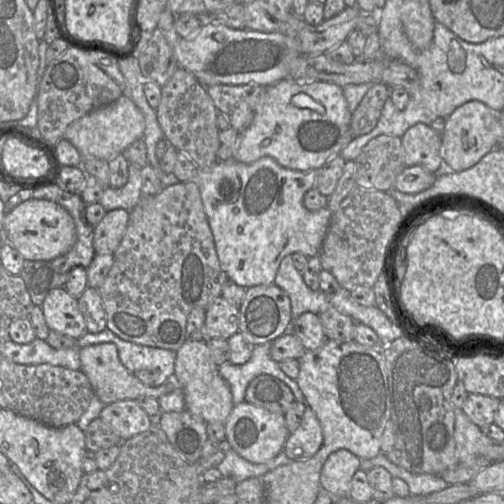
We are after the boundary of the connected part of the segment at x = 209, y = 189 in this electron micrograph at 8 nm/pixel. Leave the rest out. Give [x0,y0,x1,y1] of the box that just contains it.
[196,157,332,288]

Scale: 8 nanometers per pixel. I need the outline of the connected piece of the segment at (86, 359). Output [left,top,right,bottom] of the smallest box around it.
[80,343,177,404]

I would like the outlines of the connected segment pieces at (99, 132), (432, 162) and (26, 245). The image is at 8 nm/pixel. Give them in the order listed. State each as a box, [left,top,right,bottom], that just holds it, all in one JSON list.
[[66,95,145,161],[401,123,444,173],[3,199,76,261]]

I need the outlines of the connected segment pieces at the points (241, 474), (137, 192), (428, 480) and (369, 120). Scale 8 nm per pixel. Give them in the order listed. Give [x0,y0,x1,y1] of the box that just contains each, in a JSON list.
[[217,449,291,482],[99,163,142,212],[360,452,451,495],[350,83,391,137]]

